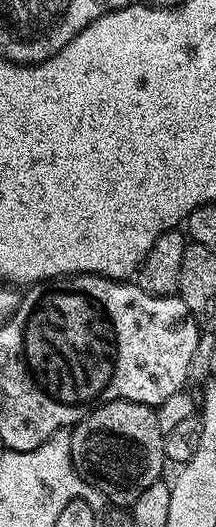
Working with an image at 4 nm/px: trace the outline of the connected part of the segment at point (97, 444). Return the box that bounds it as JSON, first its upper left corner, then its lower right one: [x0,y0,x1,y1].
[71,400,166,506]

